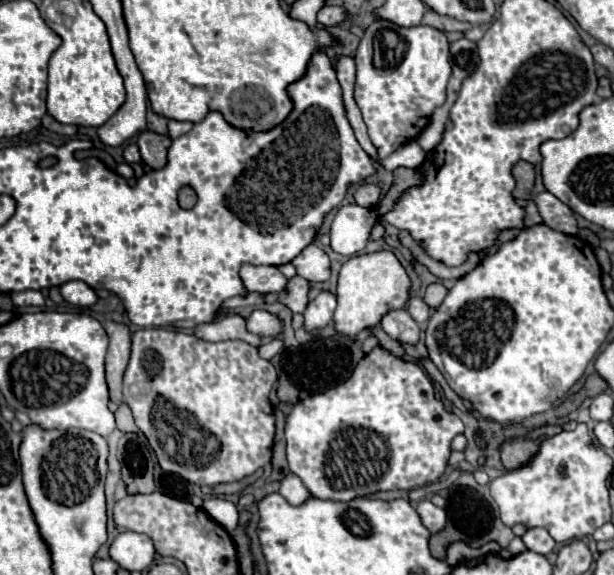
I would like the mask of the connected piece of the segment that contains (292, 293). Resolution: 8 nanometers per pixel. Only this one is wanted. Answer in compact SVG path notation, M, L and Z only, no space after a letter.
M295 276L295 278L289 280L289 286L287 286L285 292L267 294L265 304L273 304L273 302L281 300L281 302L287 304L293 312L303 312L303 310L307 308L307 304L309 304L307 292L309 292L309 282L301 282L301 278Z

